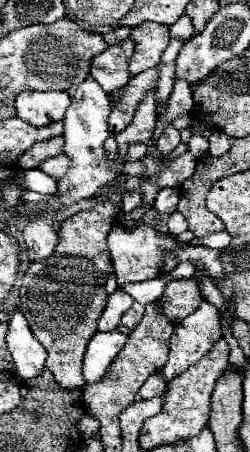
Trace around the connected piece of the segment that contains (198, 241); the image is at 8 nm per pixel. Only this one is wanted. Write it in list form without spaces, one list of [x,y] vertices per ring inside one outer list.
[[[218,232],[218,234],[210,234],[210,238],[192,238],[190,242],[186,244],[192,244],[192,246],[210,246],[210,248],[216,248],[216,250],[222,250],[230,244],[230,234],[228,232]]]

